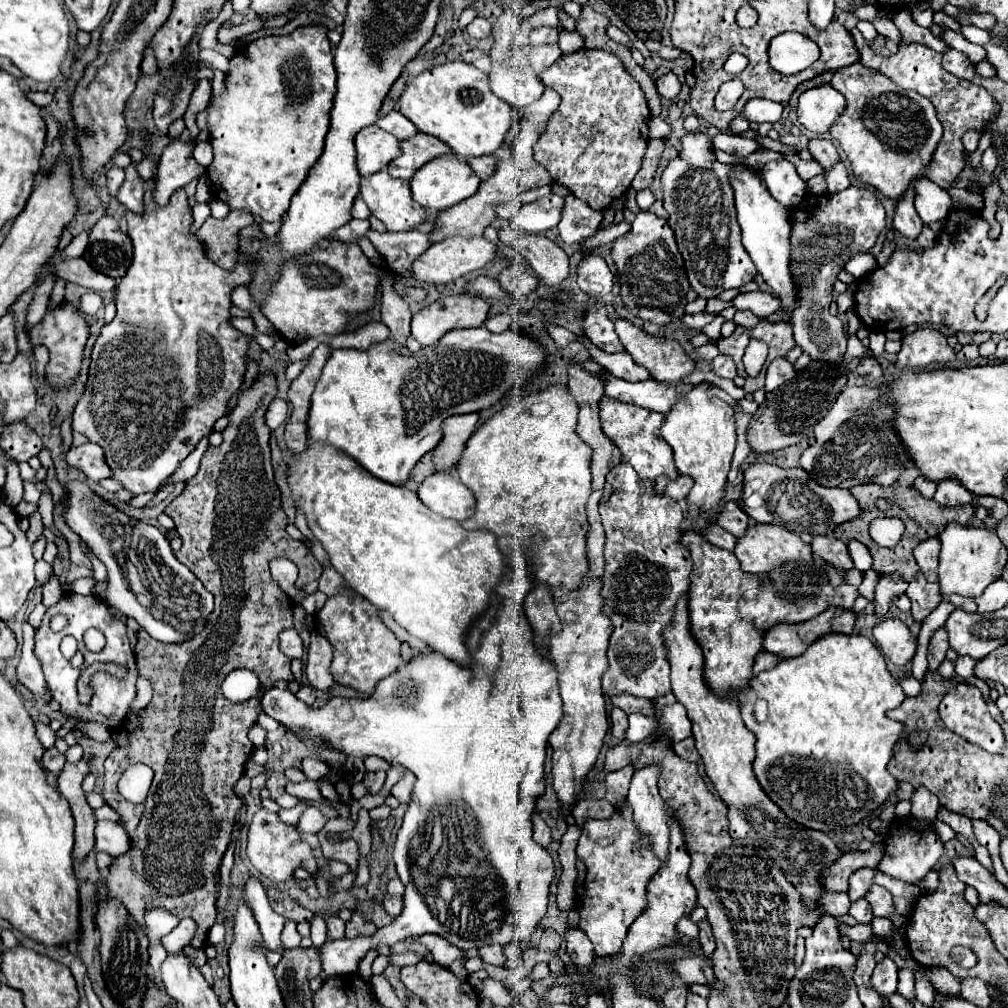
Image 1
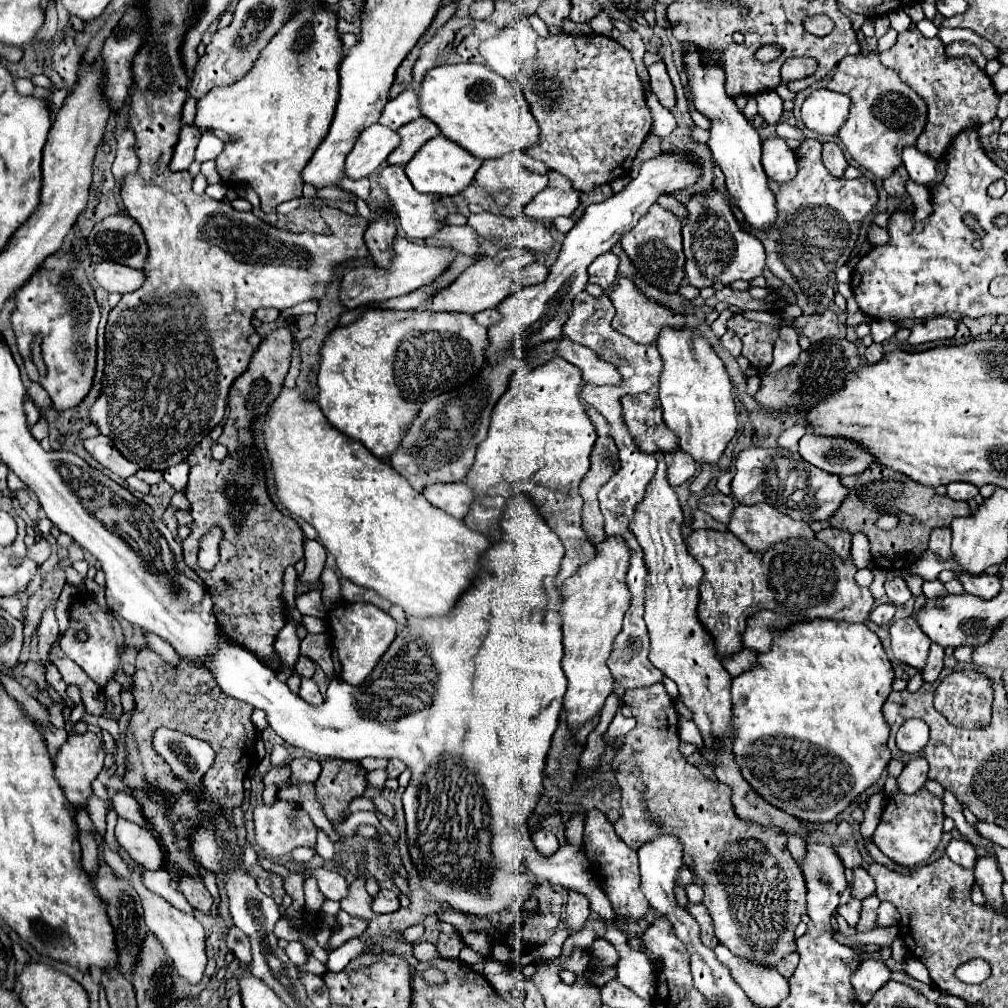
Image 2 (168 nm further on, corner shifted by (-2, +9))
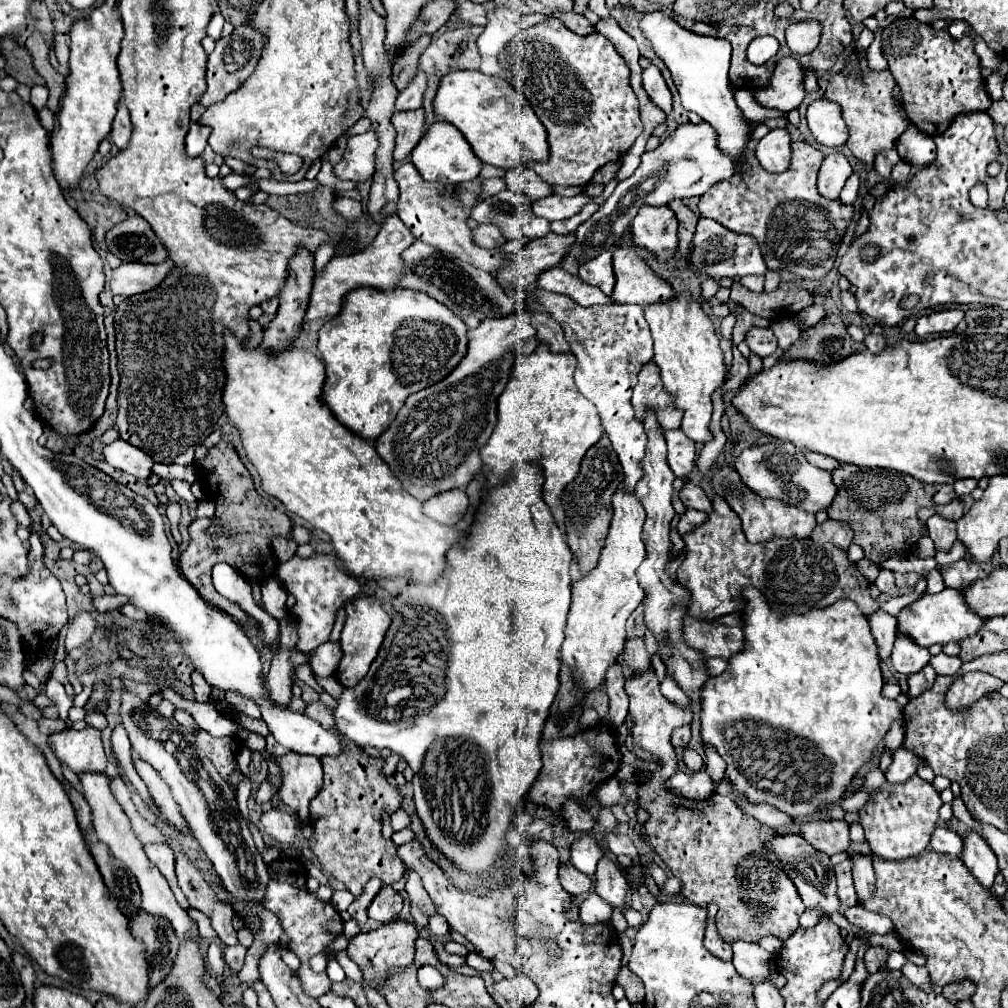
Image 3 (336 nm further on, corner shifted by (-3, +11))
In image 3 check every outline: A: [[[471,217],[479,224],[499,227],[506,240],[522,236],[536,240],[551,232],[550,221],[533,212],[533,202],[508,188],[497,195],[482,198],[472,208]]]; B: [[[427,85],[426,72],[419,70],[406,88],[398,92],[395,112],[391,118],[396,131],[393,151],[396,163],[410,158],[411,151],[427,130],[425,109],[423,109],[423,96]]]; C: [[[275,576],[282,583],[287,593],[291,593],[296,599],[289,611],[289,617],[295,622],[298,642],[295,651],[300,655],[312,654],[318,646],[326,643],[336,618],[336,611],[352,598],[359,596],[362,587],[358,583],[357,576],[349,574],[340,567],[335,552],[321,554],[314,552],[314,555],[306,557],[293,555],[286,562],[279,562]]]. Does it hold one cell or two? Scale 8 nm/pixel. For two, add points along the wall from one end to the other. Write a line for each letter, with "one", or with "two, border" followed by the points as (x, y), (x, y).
A: one
B: two, border (422, 107), (419, 106), (414, 109), (398, 110), (395, 112)
C: one

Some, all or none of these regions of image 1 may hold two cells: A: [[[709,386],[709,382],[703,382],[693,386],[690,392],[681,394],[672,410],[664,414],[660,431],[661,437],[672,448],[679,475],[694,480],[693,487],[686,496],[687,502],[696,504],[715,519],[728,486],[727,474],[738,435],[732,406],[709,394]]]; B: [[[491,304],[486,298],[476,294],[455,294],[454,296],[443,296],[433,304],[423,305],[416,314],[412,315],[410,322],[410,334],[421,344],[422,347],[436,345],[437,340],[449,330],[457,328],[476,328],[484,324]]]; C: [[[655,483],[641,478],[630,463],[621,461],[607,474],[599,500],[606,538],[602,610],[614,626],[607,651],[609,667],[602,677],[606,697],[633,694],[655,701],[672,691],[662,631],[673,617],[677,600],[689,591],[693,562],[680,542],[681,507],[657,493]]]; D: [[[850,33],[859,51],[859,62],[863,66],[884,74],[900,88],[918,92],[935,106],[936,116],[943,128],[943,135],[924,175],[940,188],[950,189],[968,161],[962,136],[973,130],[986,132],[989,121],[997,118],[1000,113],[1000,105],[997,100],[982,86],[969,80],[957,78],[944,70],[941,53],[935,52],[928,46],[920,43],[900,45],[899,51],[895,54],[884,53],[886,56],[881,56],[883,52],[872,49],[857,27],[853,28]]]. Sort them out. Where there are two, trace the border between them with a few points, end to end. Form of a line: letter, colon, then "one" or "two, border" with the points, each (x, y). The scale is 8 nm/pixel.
A: one
B: one
C: one
D: one

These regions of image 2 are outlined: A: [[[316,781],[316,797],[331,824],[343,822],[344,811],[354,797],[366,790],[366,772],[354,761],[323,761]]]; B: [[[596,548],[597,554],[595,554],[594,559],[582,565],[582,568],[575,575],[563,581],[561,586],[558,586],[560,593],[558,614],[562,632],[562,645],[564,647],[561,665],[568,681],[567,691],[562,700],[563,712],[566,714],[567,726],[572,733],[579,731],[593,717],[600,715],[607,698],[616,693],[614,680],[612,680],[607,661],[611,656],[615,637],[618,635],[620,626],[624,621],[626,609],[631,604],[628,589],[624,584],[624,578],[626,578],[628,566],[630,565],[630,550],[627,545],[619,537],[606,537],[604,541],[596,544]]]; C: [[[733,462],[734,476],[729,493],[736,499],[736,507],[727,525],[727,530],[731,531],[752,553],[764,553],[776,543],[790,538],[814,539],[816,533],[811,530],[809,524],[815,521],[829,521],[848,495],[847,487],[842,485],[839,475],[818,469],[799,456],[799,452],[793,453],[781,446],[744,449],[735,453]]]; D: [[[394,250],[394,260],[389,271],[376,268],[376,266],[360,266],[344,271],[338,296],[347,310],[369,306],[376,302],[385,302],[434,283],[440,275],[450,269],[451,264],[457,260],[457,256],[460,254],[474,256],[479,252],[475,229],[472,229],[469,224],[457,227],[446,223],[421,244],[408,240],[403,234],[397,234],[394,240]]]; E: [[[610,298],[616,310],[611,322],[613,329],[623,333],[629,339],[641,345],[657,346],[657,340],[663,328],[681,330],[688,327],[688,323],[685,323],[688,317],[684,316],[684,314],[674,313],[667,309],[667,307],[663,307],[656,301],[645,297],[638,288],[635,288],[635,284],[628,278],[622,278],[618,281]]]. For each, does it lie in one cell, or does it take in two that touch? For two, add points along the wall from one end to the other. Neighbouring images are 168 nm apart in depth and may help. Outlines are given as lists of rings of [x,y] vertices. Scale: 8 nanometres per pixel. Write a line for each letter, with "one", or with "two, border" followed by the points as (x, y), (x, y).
A: one
B: one
C: two, border (736, 504), (767, 502), (784, 514), (804, 520), (808, 524)
D: two, border (423, 243), (429, 245), (451, 245), (459, 254)
E: one

